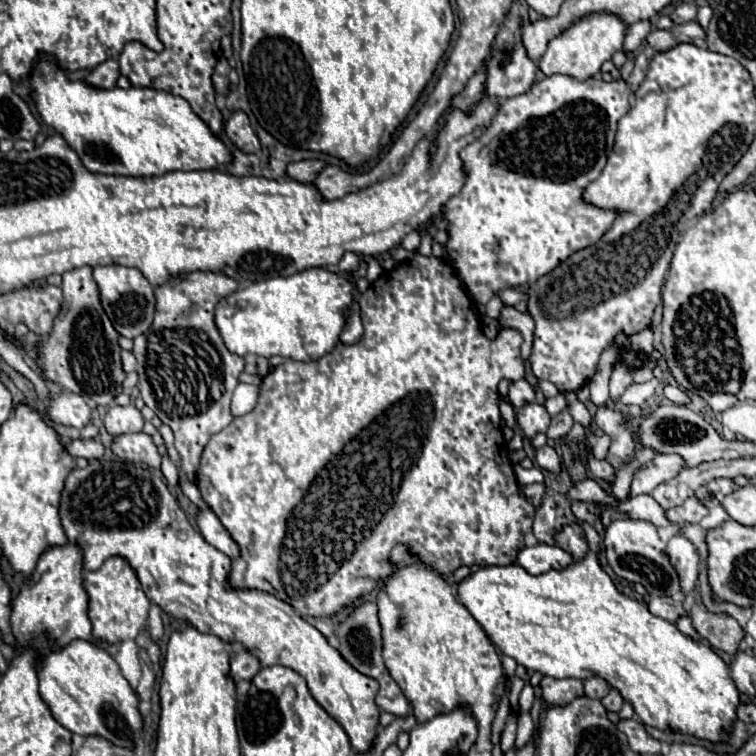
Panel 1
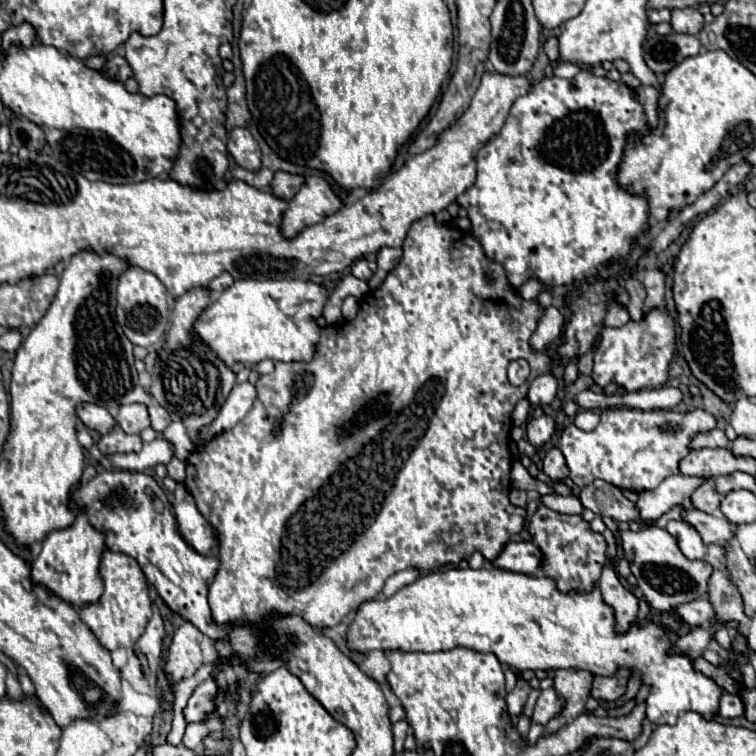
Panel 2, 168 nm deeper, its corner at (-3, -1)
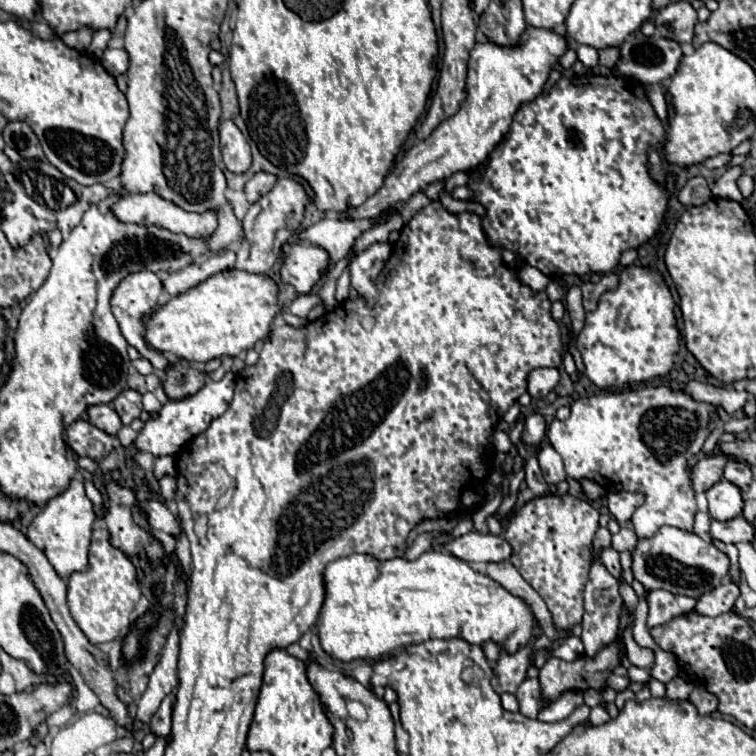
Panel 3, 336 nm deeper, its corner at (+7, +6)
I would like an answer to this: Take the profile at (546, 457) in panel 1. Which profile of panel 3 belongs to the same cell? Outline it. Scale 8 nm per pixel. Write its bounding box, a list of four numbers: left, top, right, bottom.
[539,446,565,484]

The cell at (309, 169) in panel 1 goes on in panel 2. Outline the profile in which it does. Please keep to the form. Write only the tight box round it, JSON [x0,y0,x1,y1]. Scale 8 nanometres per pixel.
[273,171,305,199]

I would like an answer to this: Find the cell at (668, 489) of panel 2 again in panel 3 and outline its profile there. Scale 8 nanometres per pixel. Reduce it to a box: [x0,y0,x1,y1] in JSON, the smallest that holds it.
[607,492,643,524]

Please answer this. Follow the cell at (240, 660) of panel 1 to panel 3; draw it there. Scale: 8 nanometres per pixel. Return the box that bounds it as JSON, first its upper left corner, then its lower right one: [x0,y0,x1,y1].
[151,696,173,736]

